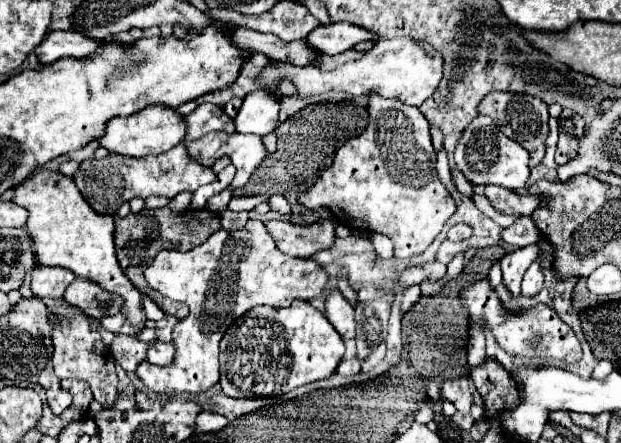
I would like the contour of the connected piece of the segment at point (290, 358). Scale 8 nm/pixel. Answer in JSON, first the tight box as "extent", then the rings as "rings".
{"extent":[221,301,343,397],"rings":[[[293,301],[285,309],[253,307],[241,315],[221,339],[221,387],[229,397],[273,397],[295,387],[327,379],[343,359],[341,335],[307,301]]]}

